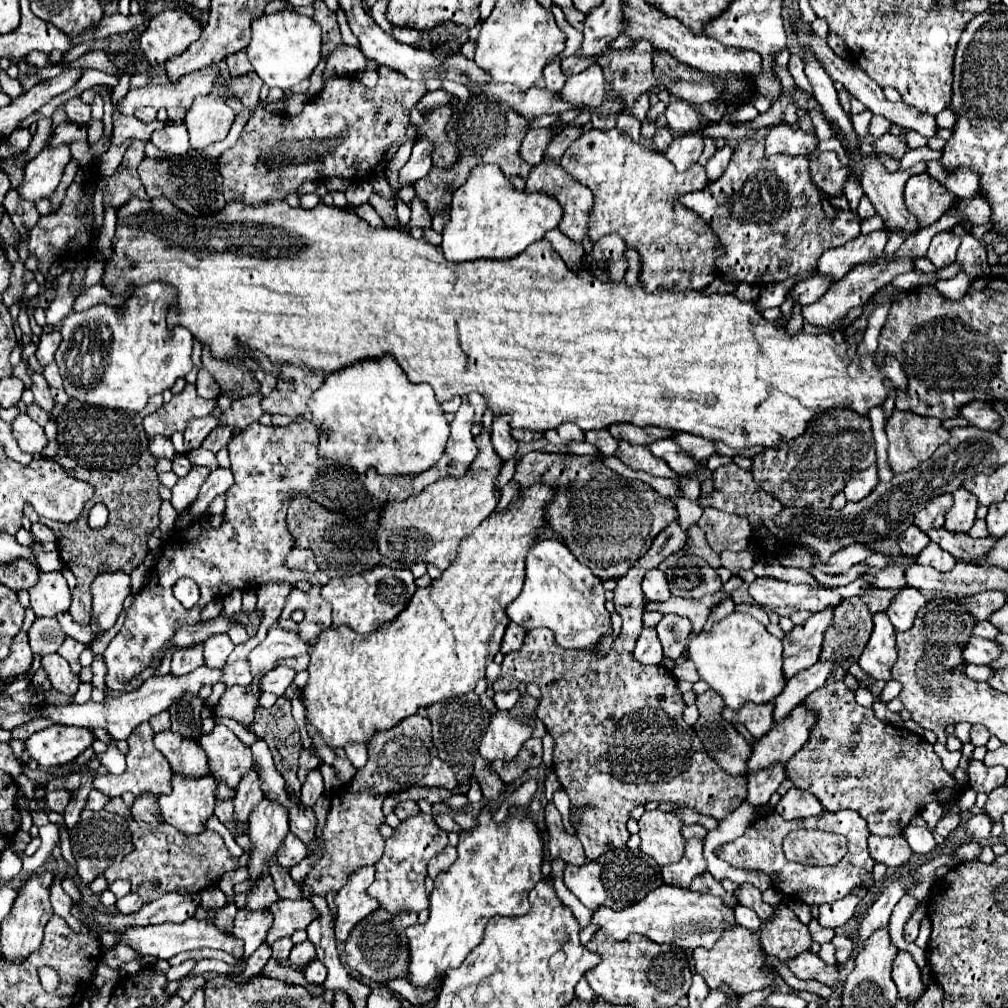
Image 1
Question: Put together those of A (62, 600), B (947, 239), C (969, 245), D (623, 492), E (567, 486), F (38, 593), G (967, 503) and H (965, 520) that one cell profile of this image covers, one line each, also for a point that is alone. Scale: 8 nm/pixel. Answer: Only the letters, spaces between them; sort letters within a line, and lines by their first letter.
A F
B
C
D E
G H

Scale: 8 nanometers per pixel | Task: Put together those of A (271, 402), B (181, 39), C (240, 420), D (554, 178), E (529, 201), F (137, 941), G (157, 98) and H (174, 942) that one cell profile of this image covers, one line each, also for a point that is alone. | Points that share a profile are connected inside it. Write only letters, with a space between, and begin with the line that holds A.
A
B
C
D
E
F H
G

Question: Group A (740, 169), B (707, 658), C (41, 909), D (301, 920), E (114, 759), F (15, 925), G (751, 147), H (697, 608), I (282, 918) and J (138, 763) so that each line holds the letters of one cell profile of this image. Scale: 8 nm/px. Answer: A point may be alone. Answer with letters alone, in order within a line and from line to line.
A G
B
C F
D I
E
H
J

